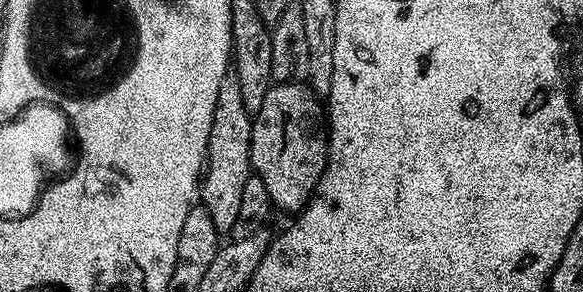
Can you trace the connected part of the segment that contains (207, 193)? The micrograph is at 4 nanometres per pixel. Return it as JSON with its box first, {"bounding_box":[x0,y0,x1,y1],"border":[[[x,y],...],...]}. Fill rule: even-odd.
{"bounding_box":[201,69,253,233],"border":[[[234,69],[227,71],[224,79],[218,80],[215,96],[217,105],[209,112],[209,141],[207,142],[207,158],[201,172],[201,206],[213,217],[213,225],[221,233],[230,233],[237,221],[237,213],[241,213],[241,193],[245,190],[245,181],[253,174],[251,170],[251,124],[252,116],[247,114],[241,101],[241,87],[237,85],[237,73]]]}

